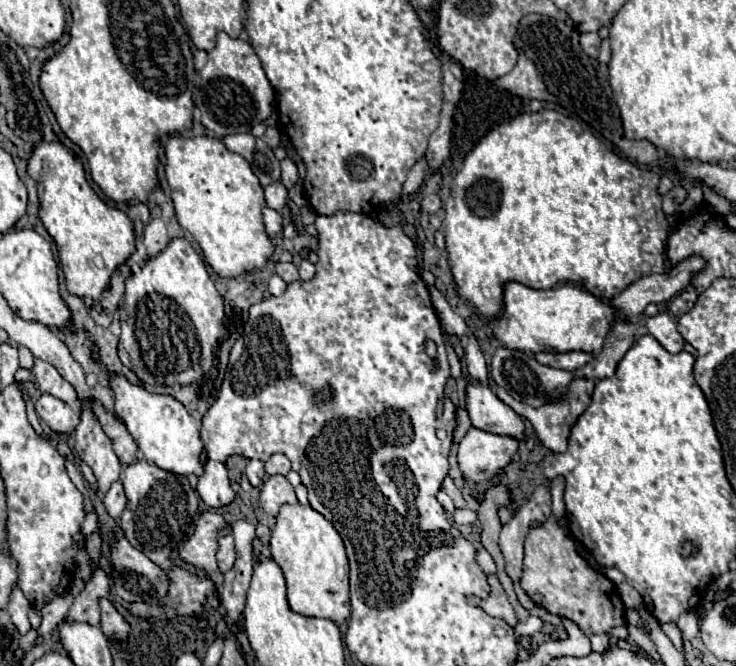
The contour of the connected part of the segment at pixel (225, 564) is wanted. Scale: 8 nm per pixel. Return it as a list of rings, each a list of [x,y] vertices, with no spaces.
[[[224,528],[222,538],[220,538],[220,550],[218,550],[220,572],[228,572],[234,566],[234,560],[236,560],[236,552],[234,552],[232,534],[230,534],[230,528]]]

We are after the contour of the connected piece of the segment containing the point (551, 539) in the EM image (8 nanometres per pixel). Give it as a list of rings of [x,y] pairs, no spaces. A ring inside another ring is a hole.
[[[548,518],[536,530],[526,536],[524,544],[524,572],[522,572],[522,588],[534,600],[534,604],[546,608],[548,612],[570,618],[580,626],[586,636],[610,632],[616,626],[624,626],[624,602],[616,590],[616,584],[608,580],[604,574],[596,572],[578,552],[574,540],[570,536],[570,552],[568,552],[568,532],[560,528],[558,518]]]

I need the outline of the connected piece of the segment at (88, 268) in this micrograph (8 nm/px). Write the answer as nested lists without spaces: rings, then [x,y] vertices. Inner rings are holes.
[[[40,142],[28,162],[28,174],[38,182],[40,220],[58,246],[68,292],[98,300],[108,288],[116,266],[126,262],[136,250],[132,220],[98,198],[86,180],[82,162],[60,142]]]

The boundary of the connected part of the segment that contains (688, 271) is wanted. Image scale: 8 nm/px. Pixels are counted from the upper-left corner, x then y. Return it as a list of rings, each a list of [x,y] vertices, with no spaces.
[[[688,256],[674,264],[666,274],[652,274],[640,278],[632,286],[628,286],[622,294],[618,294],[612,304],[620,310],[622,316],[634,318],[644,312],[644,308],[654,302],[668,302],[672,296],[682,292],[686,286],[692,284],[692,278],[706,266],[702,256]]]

